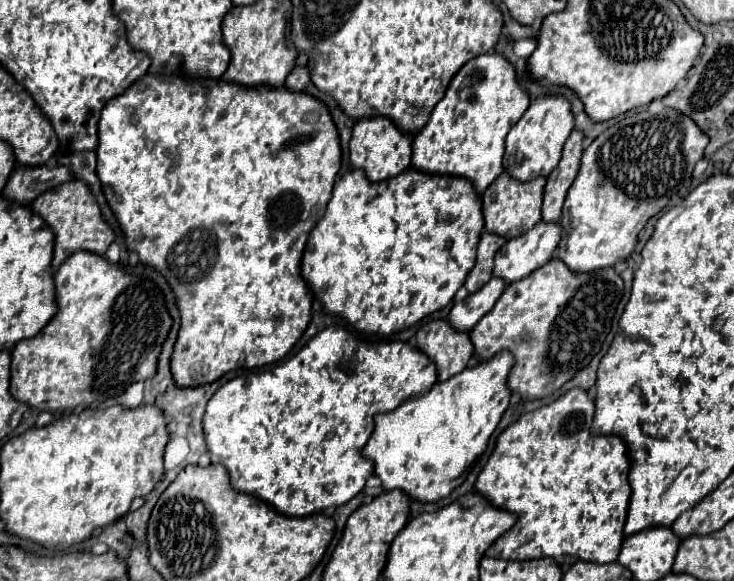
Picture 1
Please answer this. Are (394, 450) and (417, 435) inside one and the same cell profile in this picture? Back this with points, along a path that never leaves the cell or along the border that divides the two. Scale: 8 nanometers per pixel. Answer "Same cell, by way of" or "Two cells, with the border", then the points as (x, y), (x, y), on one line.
Same cell, by way of (405, 440)

